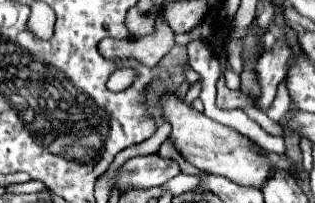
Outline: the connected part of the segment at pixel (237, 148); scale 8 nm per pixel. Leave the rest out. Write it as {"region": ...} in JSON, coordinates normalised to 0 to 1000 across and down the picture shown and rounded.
{"region":[[[517,458],[505,478],[505,527],[511,527],[517,596],[549,626],[549,645],[537,655],[537,685],[549,695],[549,724],[562,734],[562,754],[594,803],[619,813],[638,842],[721,872],[721,882],[733,882],[759,911],[829,921],[854,882],[860,833],[873,813],[892,813],[911,842],[924,833],[924,793],[911,793],[905,764],[867,764],[860,773],[854,754],[835,764],[829,744],[810,744],[810,724],[797,724],[797,695],[778,665],[663,586],[657,567],[644,567],[632,547],[619,547],[606,517],[594,517],[556,458]]]}

